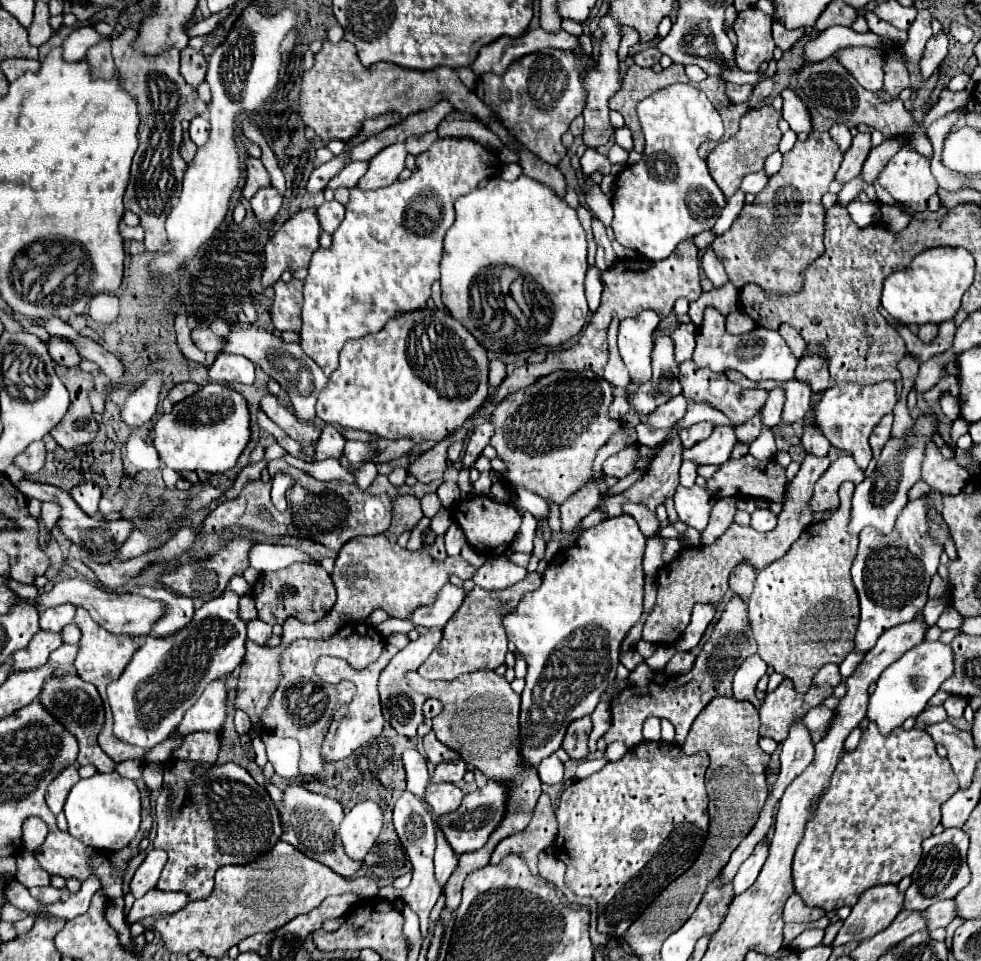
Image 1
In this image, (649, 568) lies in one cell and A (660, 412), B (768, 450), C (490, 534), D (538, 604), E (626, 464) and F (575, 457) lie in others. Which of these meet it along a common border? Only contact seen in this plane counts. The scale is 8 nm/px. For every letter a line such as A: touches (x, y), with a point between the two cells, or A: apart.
A: apart
B: apart
C: apart
D: touches (643, 557)
E: apart
F: apart

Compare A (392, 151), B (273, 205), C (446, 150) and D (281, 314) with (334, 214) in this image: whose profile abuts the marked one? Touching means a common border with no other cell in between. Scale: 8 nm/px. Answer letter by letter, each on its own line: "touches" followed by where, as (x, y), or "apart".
A: apart
B: apart
C: touches (341, 221)
D: apart

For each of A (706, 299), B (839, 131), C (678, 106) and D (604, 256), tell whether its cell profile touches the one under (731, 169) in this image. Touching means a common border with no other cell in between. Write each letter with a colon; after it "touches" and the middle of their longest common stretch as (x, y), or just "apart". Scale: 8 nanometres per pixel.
A: apart
B: apart
C: touches (714, 179)
D: apart

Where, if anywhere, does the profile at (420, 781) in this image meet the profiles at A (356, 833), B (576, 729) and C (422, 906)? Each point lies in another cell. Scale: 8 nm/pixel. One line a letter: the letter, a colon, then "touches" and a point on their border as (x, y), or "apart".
A: apart
B: apart
C: touches (413, 793)

